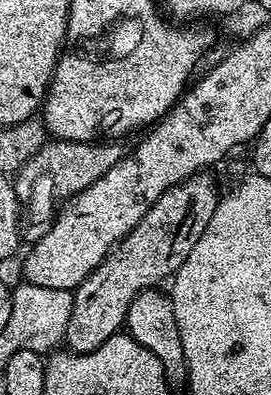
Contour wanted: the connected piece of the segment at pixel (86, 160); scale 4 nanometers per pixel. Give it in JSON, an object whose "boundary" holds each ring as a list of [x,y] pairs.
{"boundary":[[[116,141],[49,142],[22,171],[22,176],[24,175],[22,191],[24,195],[28,194],[28,201],[26,197],[27,210],[29,207],[36,216],[41,216],[45,221],[49,220],[56,207],[55,201],[66,201],[78,193],[82,193],[90,185],[94,185],[94,181],[98,181],[98,177],[102,177],[111,167],[118,165],[120,159],[123,159],[126,154],[125,148],[120,148],[120,145]]]}

